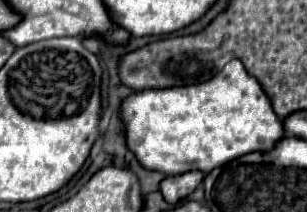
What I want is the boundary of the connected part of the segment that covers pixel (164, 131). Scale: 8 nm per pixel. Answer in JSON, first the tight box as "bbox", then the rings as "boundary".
{"bbox":[119,59,283,175],"boundary":[[[231,59],[217,75],[197,85],[131,93],[121,101],[119,117],[125,127],[127,149],[145,169],[165,175],[193,169],[209,173],[243,153],[271,149],[283,137],[281,119],[273,113],[257,79],[247,75],[239,59]]]}

